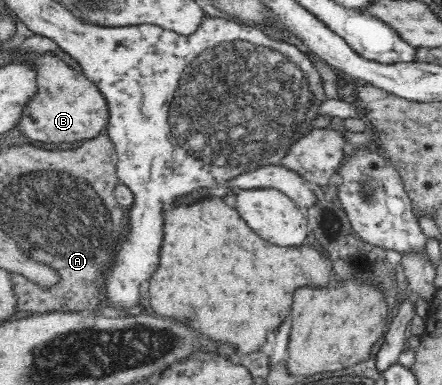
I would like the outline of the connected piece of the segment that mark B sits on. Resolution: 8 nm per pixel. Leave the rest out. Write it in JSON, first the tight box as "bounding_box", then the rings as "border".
{"bounding_box":[17,52,109,143],"border":[[[51,52],[44,55],[30,54],[23,60],[33,63],[37,69],[37,94],[27,103],[17,125],[28,139],[44,143],[74,143],[92,139],[105,132],[109,107],[94,82]]]}

